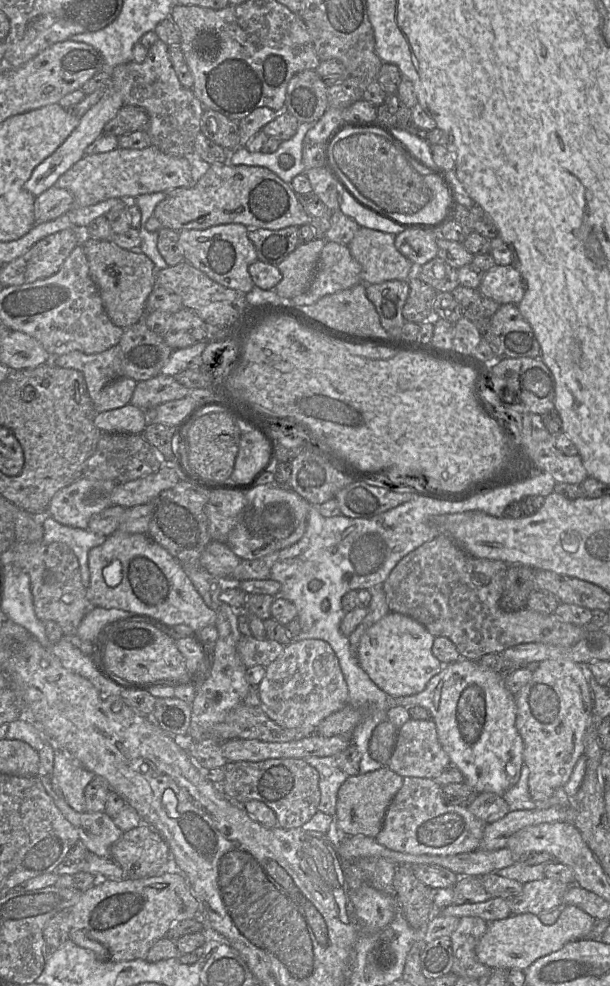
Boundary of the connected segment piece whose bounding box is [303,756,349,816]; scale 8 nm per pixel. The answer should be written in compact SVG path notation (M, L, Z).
M334 756L303 758L319 775L320 802L318 810L335 815L338 790L349 777L336 763Z

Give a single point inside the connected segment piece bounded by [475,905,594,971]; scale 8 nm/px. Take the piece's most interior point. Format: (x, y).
(515, 942)

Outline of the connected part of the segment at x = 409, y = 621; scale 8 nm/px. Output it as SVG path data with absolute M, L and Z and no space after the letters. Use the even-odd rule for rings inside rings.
M390 611L363 634L357 649L357 658L371 680L391 698L414 695L423 691L429 680L444 666L432 653L434 639L435 637L416 620Z

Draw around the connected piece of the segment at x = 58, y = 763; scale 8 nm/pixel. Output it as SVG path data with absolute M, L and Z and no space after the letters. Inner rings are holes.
M62 749L55 751L53 775L70 807L78 813L86 812L84 791L96 775Z

